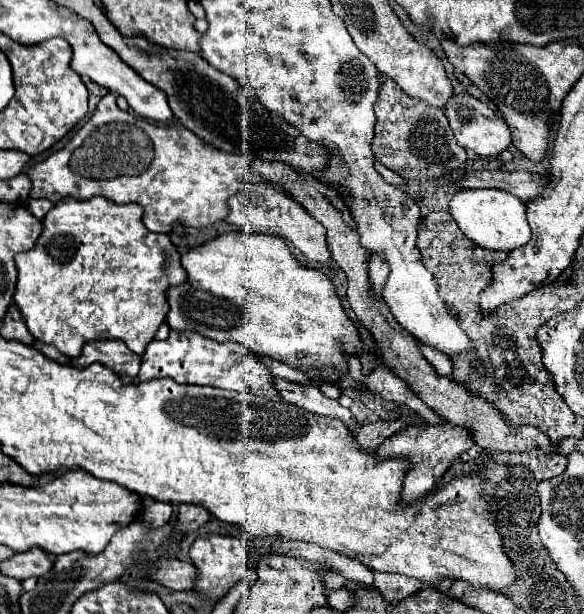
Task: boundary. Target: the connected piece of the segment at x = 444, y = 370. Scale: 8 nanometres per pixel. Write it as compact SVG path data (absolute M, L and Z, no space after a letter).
M421 344L421 354L433 364L433 368L437 370L437 374L441 376L449 376L451 374L451 358L449 356L443 356L443 352L435 352L433 348L427 348L427 344Z

